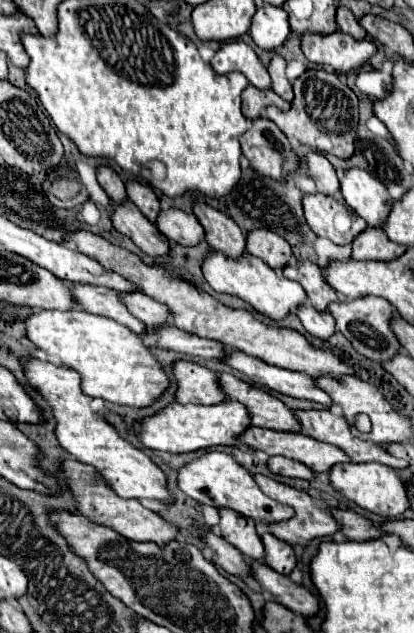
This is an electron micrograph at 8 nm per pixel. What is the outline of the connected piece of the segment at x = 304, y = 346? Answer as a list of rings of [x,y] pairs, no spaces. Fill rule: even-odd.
[[[81,229],[81,231],[73,231],[73,233],[65,233],[63,239],[65,239],[65,243],[73,243],[81,253],[89,255],[91,259],[97,259],[103,267],[109,267],[109,271],[117,271],[119,275],[125,275],[125,279],[137,283],[137,287],[141,287],[141,293],[157,299],[159,303],[165,303],[169,307],[169,311],[173,311],[173,325],[187,331],[187,333],[225,343],[227,347],[239,349],[239,351],[253,355],[253,357],[259,357],[269,365],[277,365],[277,367],[291,369],[291,371],[301,371],[307,375],[341,377],[345,373],[353,373],[353,367],[345,365],[331,351],[311,347],[301,333],[297,333],[293,329],[283,329],[277,325],[261,323],[255,319],[253,313],[249,313],[245,309],[225,307],[217,299],[213,299],[209,293],[205,293],[203,289],[199,289],[199,287],[195,287],[195,285],[191,285],[179,277],[169,275],[161,267],[145,265],[135,253],[109,243],[107,239],[103,239],[95,233]]]

